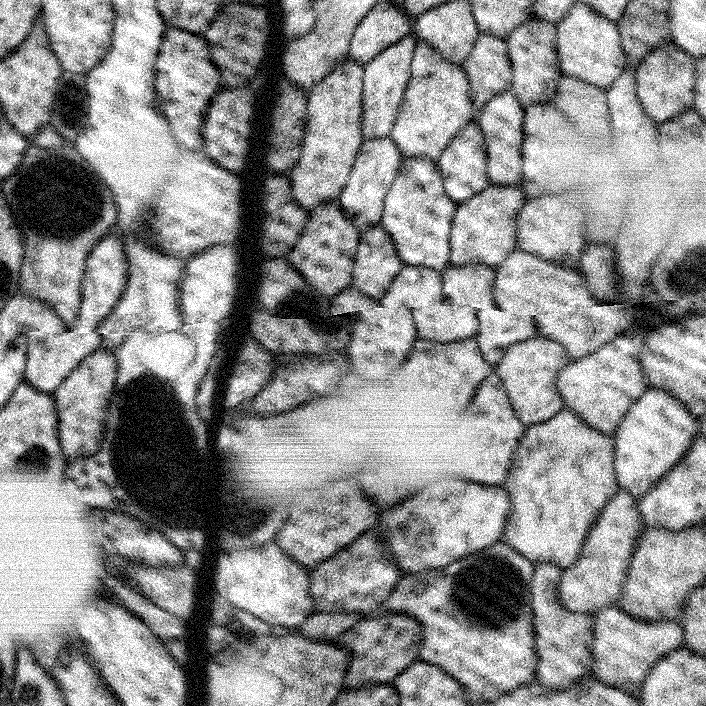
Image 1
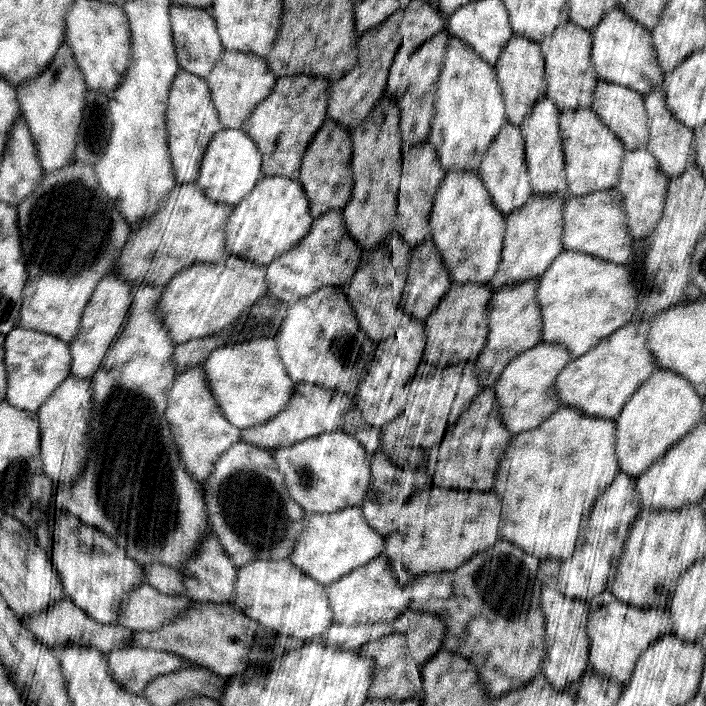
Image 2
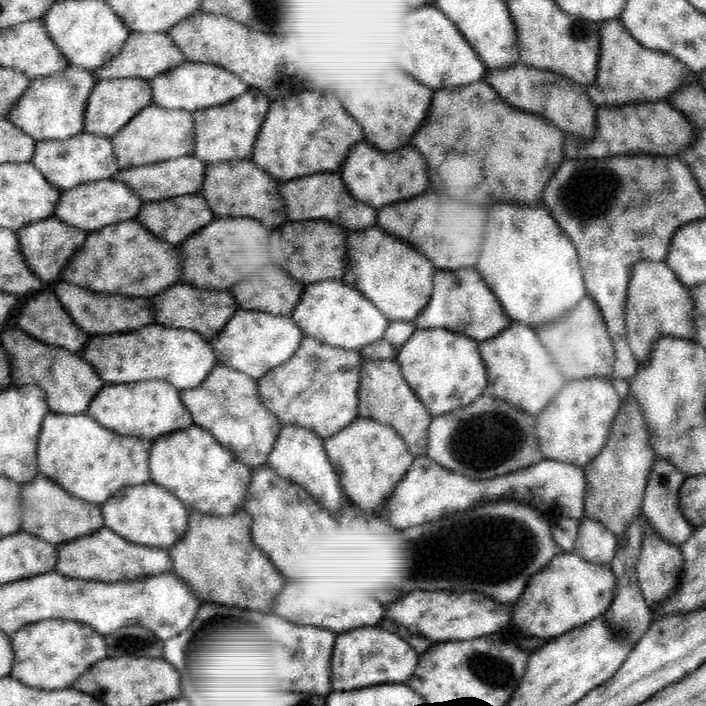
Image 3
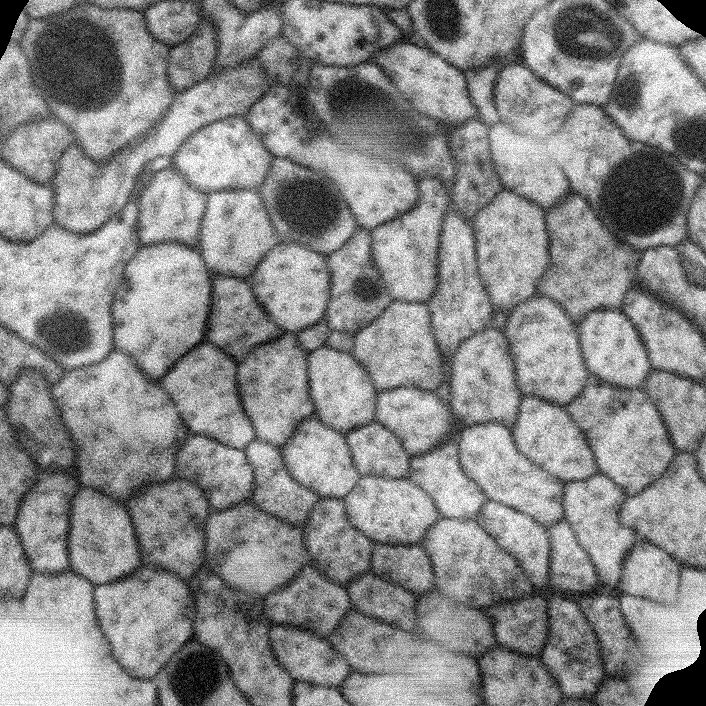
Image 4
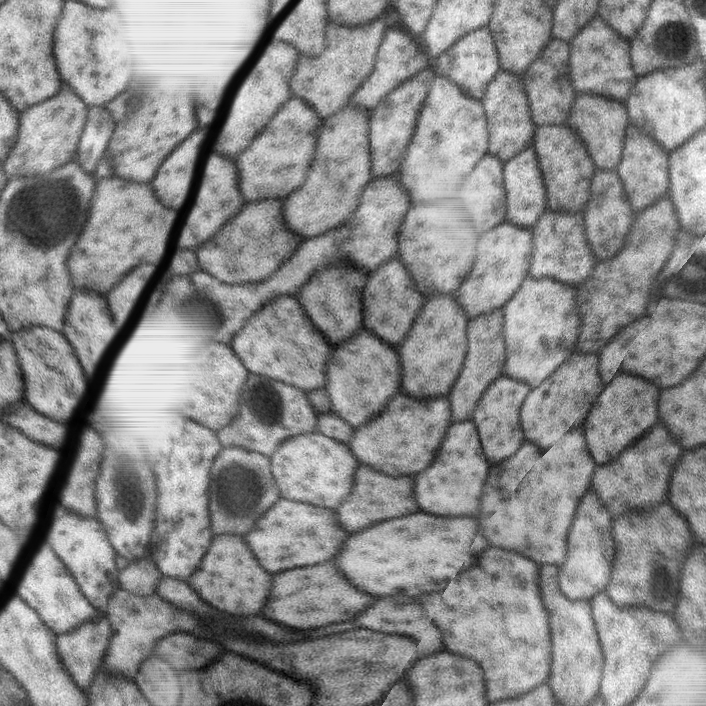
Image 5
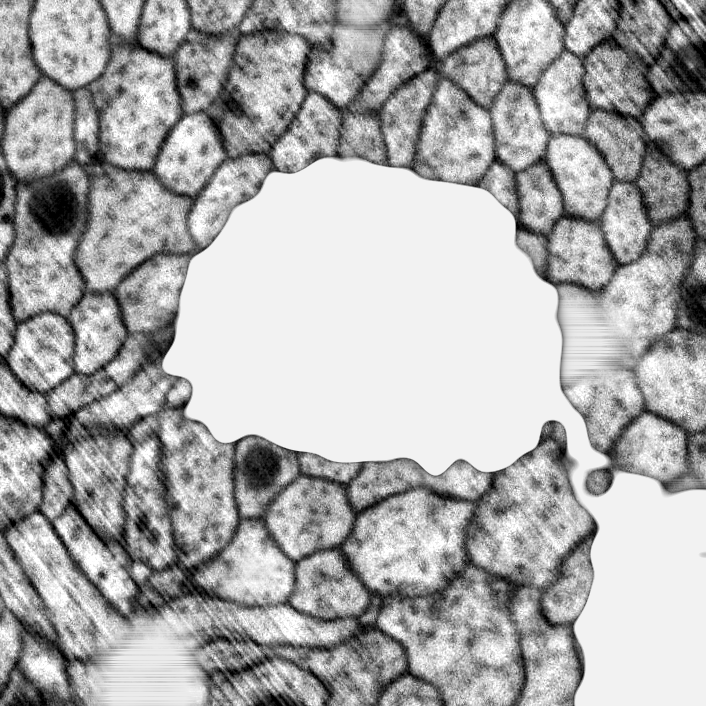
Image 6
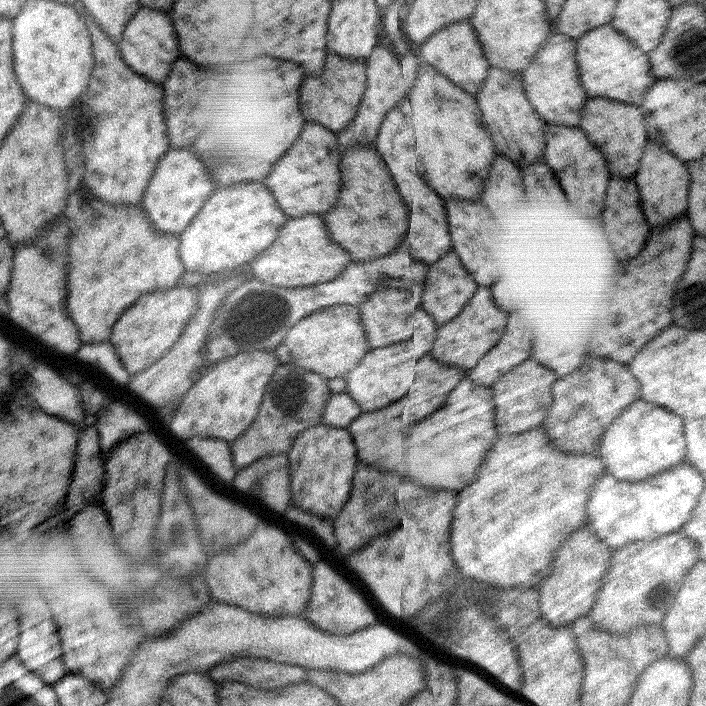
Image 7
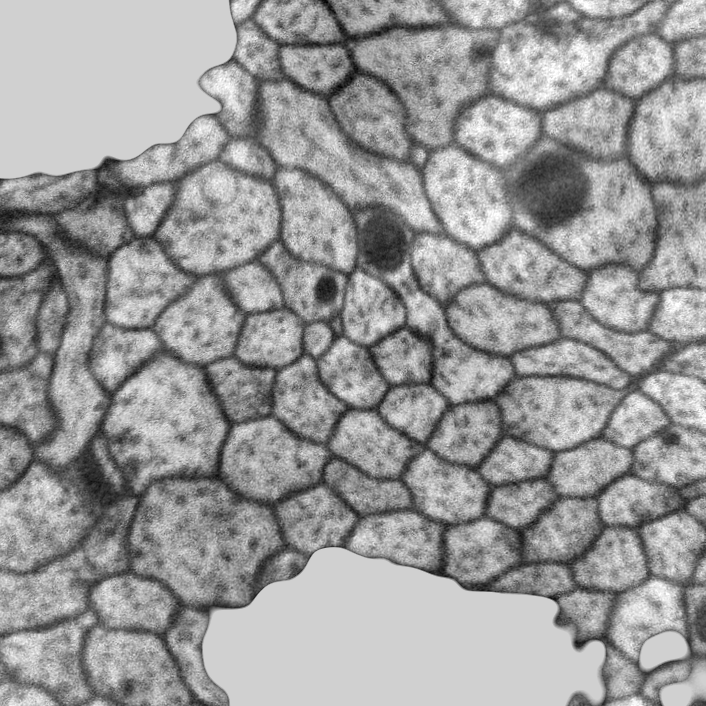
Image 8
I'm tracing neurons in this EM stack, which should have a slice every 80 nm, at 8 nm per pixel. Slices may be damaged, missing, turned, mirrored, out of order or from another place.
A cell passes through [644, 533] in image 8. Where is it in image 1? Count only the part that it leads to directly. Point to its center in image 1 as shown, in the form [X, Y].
[589, 50]

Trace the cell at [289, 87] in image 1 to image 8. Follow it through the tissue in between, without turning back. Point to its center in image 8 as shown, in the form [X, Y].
[519, 267]

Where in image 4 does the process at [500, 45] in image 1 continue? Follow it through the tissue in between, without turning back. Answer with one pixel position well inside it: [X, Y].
[458, 629]

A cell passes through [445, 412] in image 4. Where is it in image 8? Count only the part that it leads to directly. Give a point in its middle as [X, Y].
[403, 358]

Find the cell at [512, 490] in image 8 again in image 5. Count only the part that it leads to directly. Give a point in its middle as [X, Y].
[527, 201]

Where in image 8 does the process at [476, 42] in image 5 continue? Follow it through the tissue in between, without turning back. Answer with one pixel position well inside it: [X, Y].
[638, 418]

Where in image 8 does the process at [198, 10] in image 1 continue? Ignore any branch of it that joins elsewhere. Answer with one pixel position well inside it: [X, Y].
[642, 63]

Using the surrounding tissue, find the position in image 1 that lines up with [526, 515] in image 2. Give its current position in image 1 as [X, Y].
[527, 520]

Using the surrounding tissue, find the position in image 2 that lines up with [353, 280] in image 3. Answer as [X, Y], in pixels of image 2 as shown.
[422, 374]

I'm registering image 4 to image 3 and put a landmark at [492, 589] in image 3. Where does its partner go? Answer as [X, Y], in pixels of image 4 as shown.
[392, 82]

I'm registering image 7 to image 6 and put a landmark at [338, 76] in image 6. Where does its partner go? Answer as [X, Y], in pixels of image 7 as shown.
[333, 100]

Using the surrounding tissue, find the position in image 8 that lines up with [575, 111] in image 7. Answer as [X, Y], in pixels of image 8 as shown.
[622, 521]

